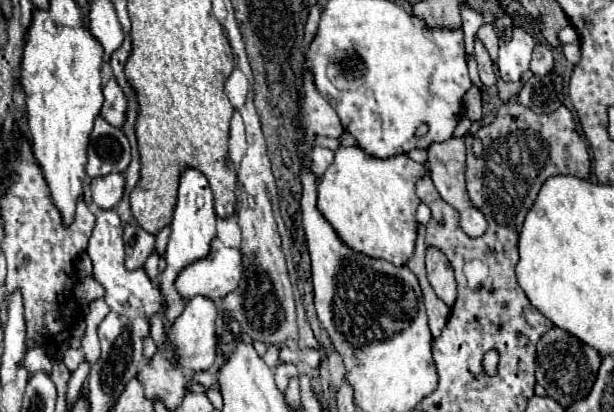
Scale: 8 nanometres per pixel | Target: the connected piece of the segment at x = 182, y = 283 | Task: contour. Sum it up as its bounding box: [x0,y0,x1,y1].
[175,238,243,300]

